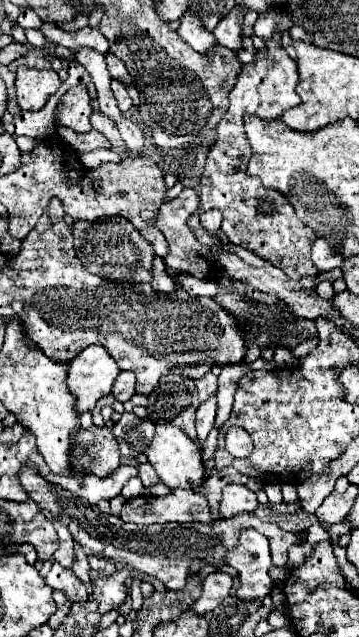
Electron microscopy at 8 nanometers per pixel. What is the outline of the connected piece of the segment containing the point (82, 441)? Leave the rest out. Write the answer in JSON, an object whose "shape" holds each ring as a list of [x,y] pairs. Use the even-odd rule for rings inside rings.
{"shape":[[[89,427],[81,429],[73,439],[73,469],[85,469],[85,475],[107,477],[119,467],[119,447],[111,427]]]}

